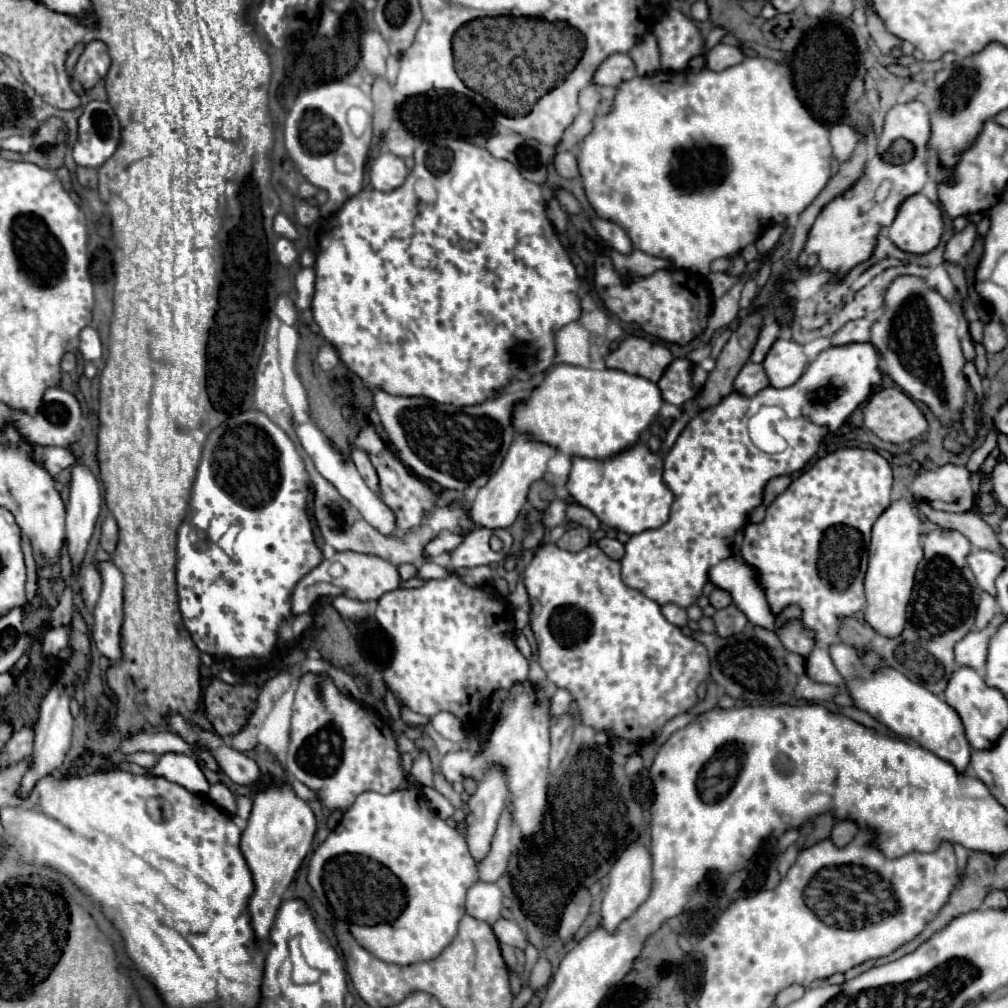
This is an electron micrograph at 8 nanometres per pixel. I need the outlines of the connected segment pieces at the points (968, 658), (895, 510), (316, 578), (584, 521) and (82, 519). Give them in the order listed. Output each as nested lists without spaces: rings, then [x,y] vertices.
[[[995,616],[993,622],[985,630],[973,630],[969,632],[961,642],[955,646],[955,660],[957,666],[967,666],[973,670],[983,670],[987,662],[987,644],[989,644],[989,634],[1005,622],[1005,616]]]
[[[913,496],[893,500],[891,506],[875,520],[869,546],[869,568],[865,574],[867,610],[865,620],[883,636],[897,636],[905,626],[905,610],[915,584],[915,570],[923,558],[921,518],[915,512]]]
[[[335,552],[335,562],[325,558],[317,568],[313,568],[305,578],[299,580],[299,584],[291,594],[291,618],[309,612],[313,604],[323,596],[345,594],[355,600],[379,600],[385,592],[399,588],[399,584],[401,580],[397,568],[393,568],[379,556],[359,554],[359,552]]]
[[[567,498],[567,504],[569,504],[569,508],[567,508],[567,520],[575,522],[579,526],[589,528],[589,532],[595,532],[599,528],[599,520],[593,516],[593,512],[585,510],[583,506],[573,506],[573,502],[569,502],[569,498]]]
[[[71,466],[67,504],[67,542],[75,564],[81,562],[101,510],[99,482],[87,466]]]

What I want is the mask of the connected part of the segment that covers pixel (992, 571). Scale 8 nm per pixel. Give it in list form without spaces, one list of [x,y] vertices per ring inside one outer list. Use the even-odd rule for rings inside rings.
[[[973,550],[967,558],[969,568],[973,570],[977,584],[991,596],[997,596],[995,578],[1007,568],[1007,560],[1001,554],[993,554],[987,550]]]

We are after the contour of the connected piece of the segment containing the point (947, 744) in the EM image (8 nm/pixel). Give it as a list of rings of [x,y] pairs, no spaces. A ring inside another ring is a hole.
[[[835,644],[831,646],[831,658],[837,666],[837,670],[847,680],[847,692],[855,700],[855,706],[869,712],[877,722],[887,726],[891,732],[899,736],[907,736],[921,744],[923,748],[931,750],[941,760],[953,764],[957,770],[965,770],[971,756],[971,746],[965,738],[961,720],[957,718],[957,712],[941,698],[937,698],[933,692],[925,690],[925,686],[911,682],[897,670],[883,668],[875,652],[865,652],[861,658],[855,648],[847,644]],[[881,668],[881,672],[873,672]]]

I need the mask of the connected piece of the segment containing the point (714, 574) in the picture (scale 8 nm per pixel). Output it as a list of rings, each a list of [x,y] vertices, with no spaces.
[[[729,556],[711,568],[709,578],[717,588],[729,590],[729,594],[733,594],[735,606],[743,610],[751,624],[773,630],[775,616],[769,612],[765,594],[757,586],[755,570],[751,566],[745,566],[743,560]]]

